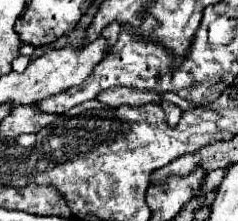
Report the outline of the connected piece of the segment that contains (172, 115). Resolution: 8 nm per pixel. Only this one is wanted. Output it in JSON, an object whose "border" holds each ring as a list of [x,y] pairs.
{"border":[[[161,102],[161,108],[165,110],[167,124],[171,127],[175,127],[181,118],[182,110],[179,106],[175,106],[173,102]]]}

